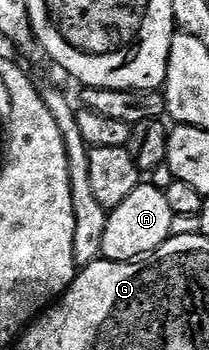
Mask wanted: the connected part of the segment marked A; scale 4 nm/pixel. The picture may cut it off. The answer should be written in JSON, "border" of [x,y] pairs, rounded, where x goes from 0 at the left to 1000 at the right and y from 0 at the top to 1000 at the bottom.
{"border":[[[713,523],[665,526],[598,580],[517,606],[502,683],[483,683],[493,734],[517,746],[660,746],[737,729],[823,674],[818,640],[837,620],[837,609],[809,603],[809,569],[789,569],[775,540]]]}

